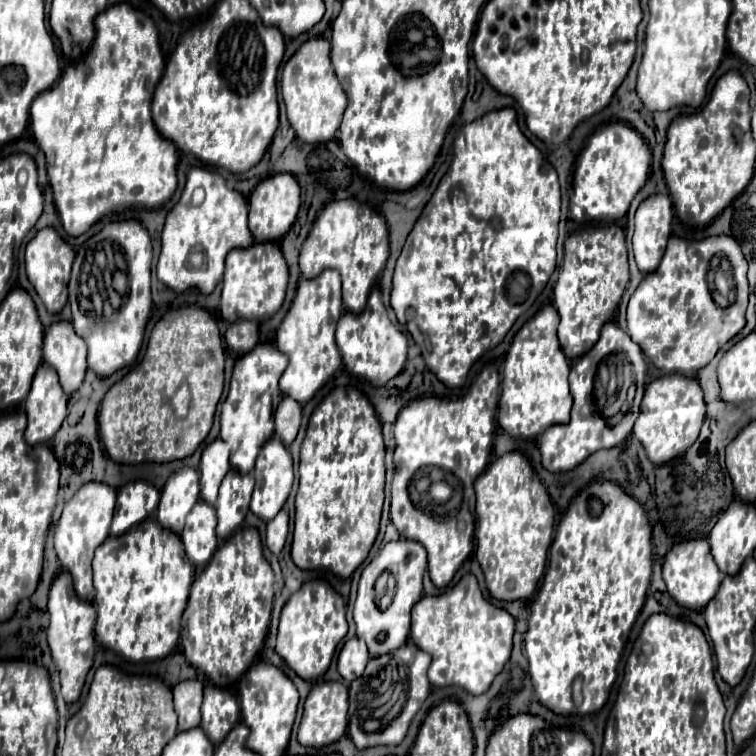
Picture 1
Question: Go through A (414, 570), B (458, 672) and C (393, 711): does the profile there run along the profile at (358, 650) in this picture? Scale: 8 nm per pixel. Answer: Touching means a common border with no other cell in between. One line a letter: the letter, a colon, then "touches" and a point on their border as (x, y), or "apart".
A: touches (364, 644)
B: apart
C: touches (363, 672)

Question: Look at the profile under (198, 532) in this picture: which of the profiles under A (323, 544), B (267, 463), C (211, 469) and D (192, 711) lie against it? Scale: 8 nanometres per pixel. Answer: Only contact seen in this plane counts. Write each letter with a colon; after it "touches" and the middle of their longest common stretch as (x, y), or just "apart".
A: apart
B: apart
C: touches (207, 502)
D: apart

